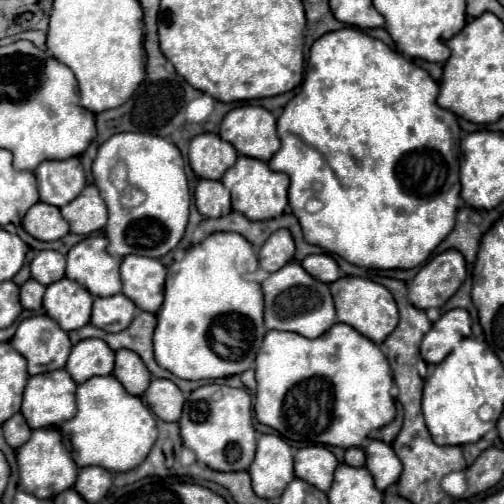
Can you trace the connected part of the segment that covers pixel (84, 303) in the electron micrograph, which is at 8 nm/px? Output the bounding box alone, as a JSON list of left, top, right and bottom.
[44,277,92,331]

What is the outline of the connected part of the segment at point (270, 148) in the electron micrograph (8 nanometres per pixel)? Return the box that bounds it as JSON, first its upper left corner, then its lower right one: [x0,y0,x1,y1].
[220,105,280,161]

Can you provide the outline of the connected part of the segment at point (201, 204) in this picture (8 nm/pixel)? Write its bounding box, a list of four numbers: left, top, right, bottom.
[194,179,232,217]

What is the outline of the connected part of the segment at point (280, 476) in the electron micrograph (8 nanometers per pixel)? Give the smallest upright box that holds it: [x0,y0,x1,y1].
[248,435,294,499]

